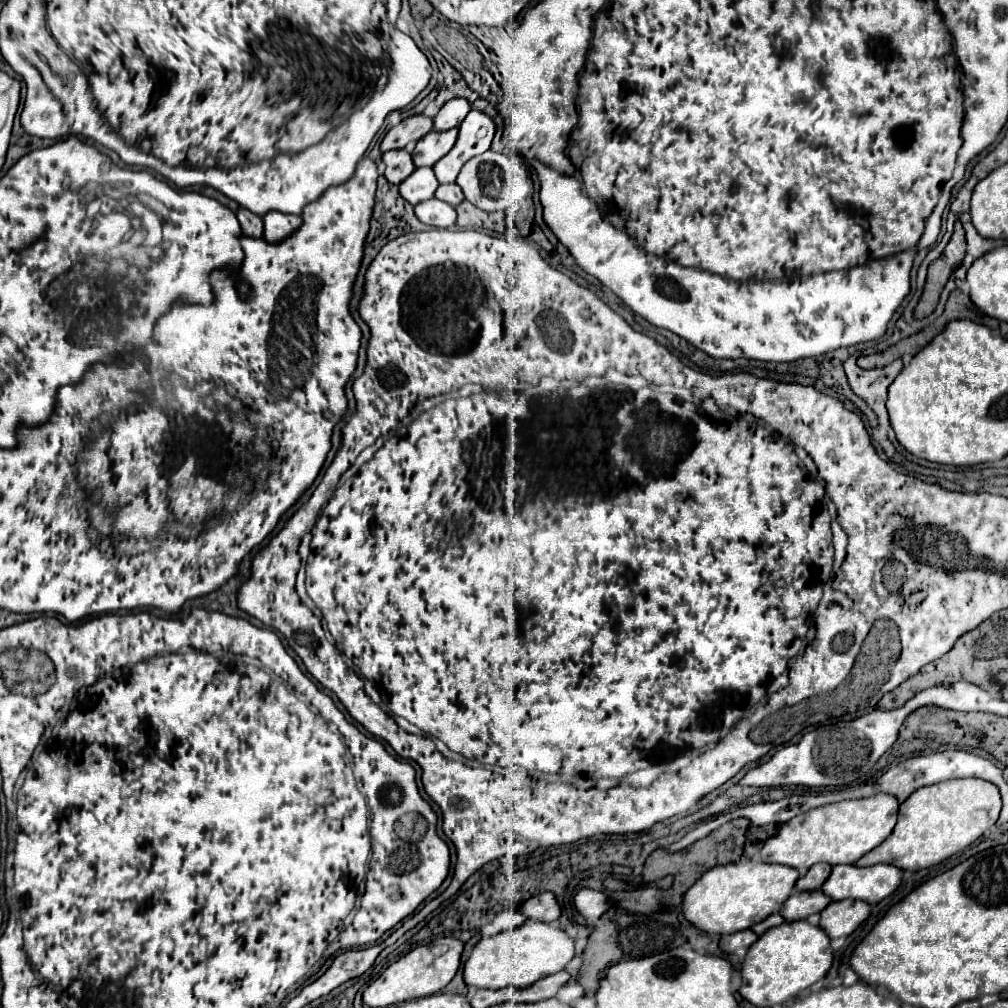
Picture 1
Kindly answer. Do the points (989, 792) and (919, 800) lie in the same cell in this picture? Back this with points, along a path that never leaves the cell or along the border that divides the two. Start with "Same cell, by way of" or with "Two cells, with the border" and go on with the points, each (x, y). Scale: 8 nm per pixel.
Same cell, by way of (952, 818)

